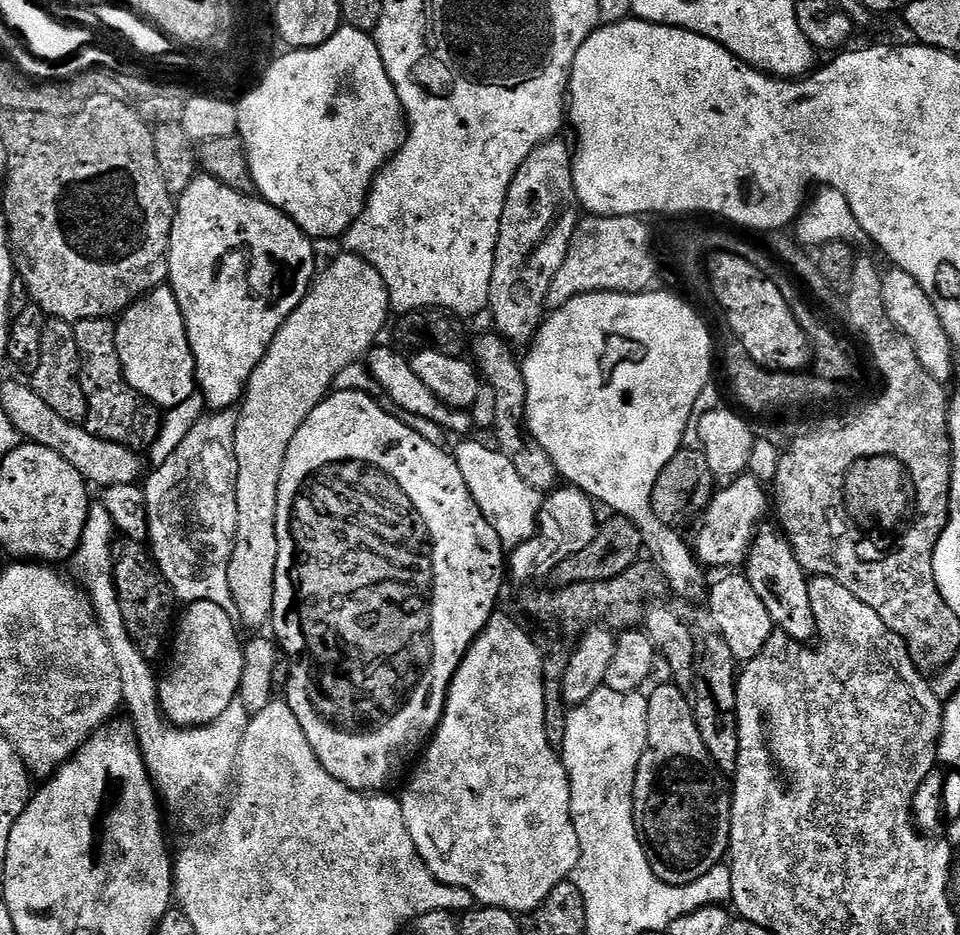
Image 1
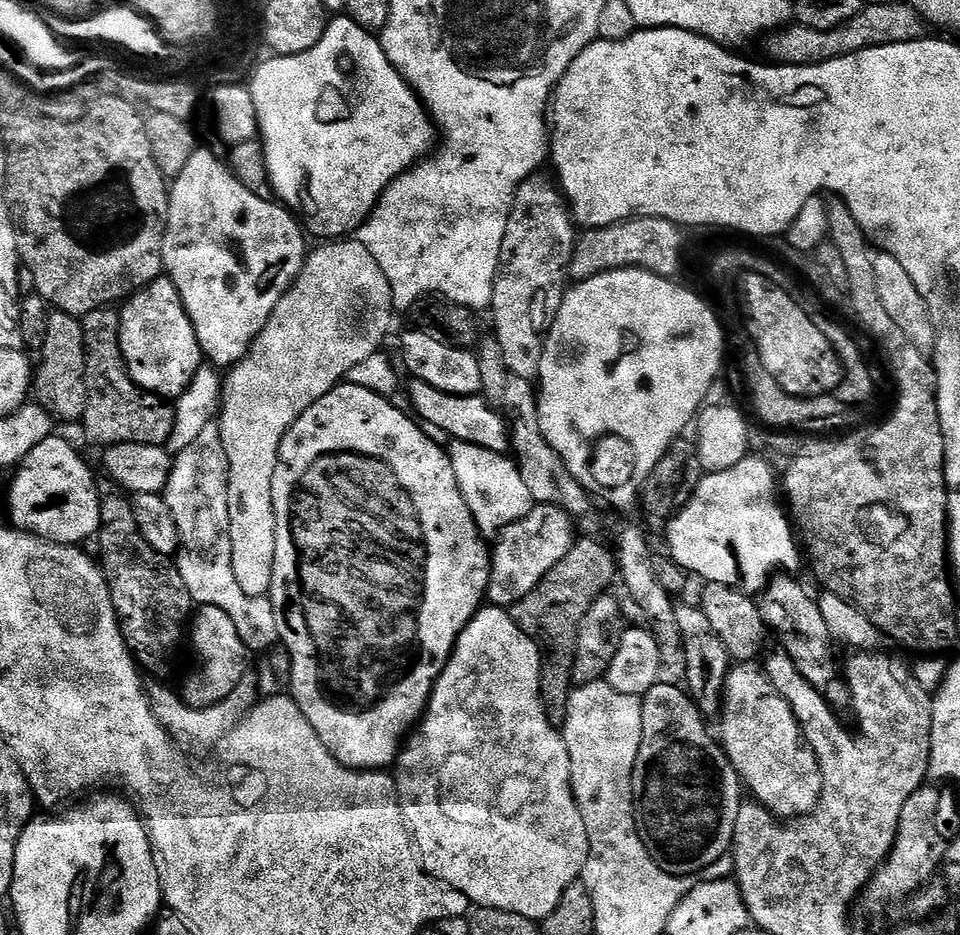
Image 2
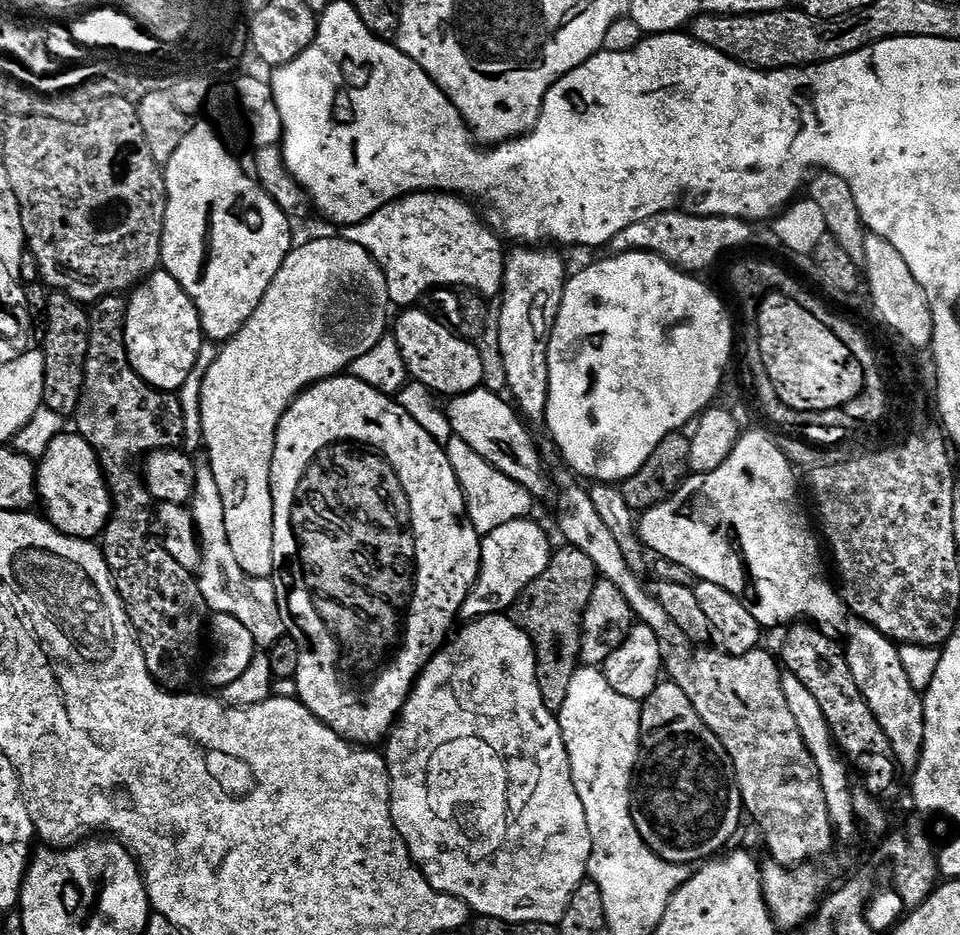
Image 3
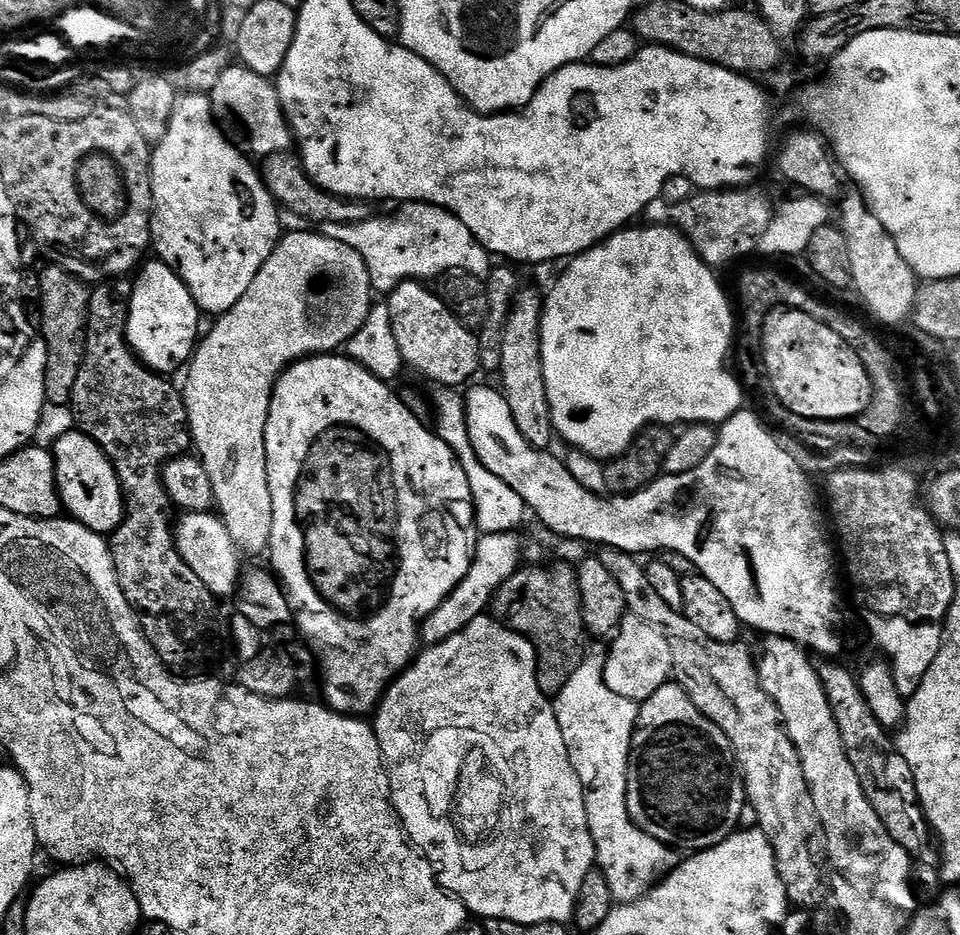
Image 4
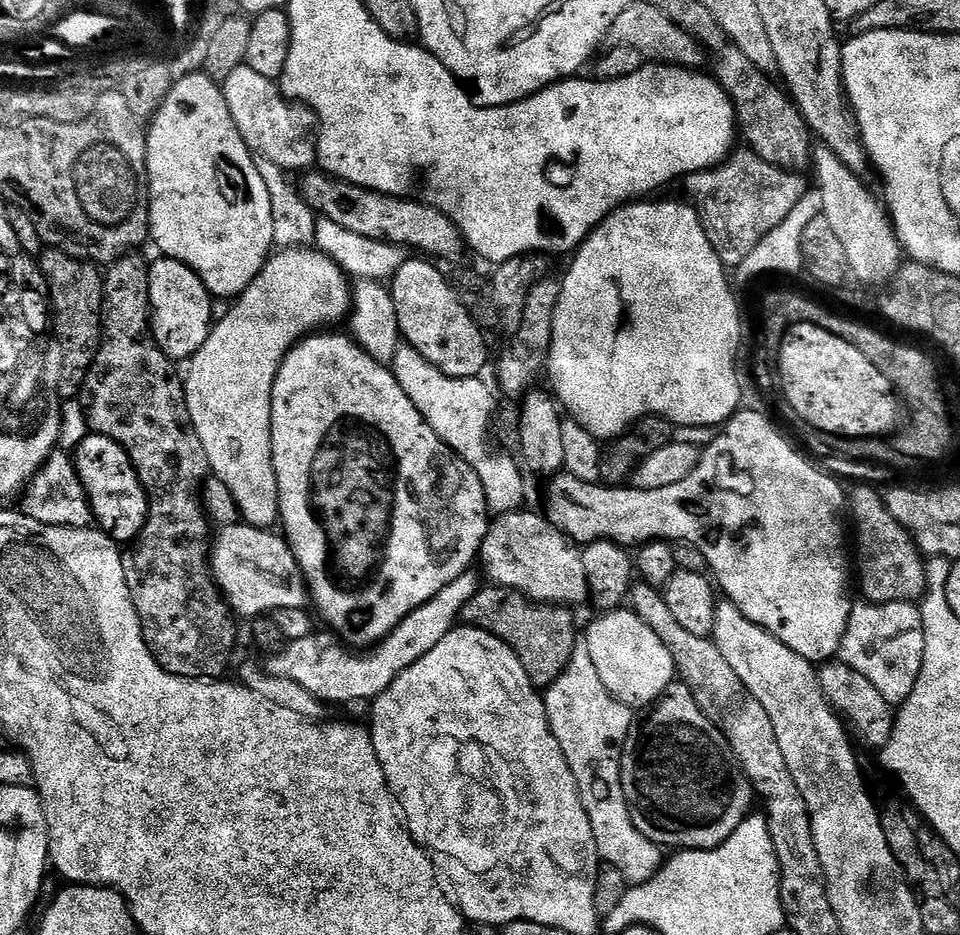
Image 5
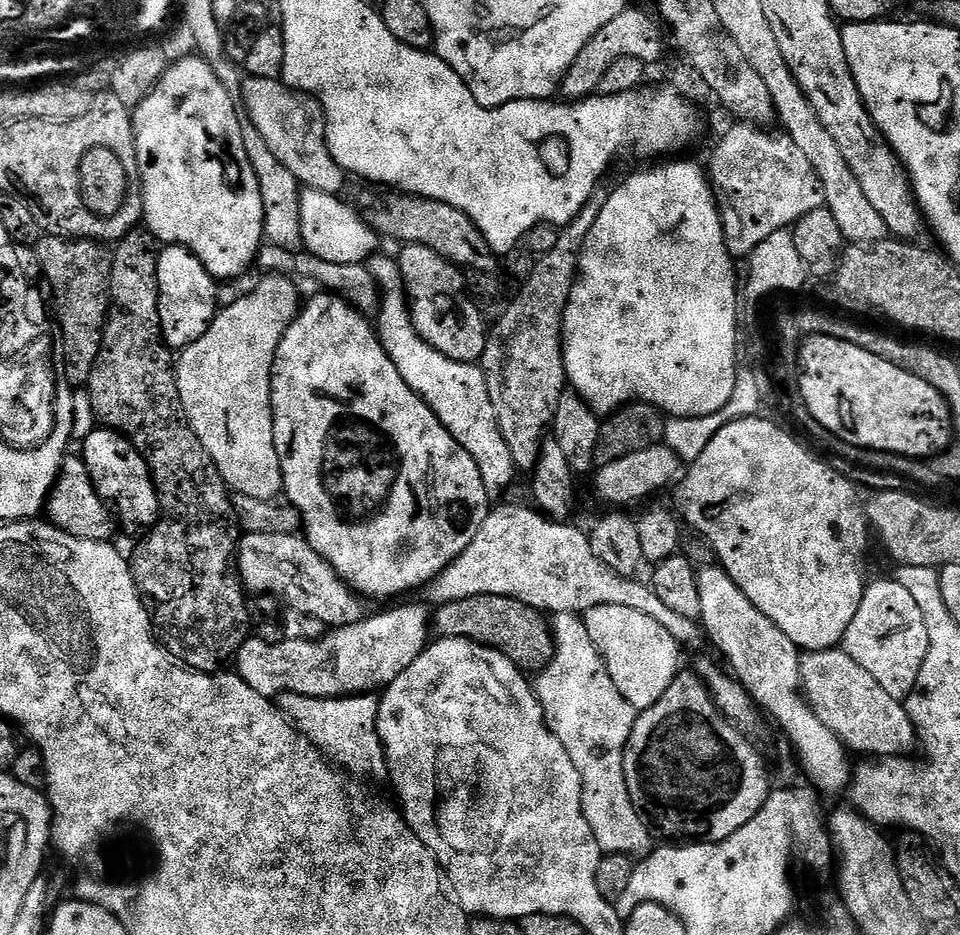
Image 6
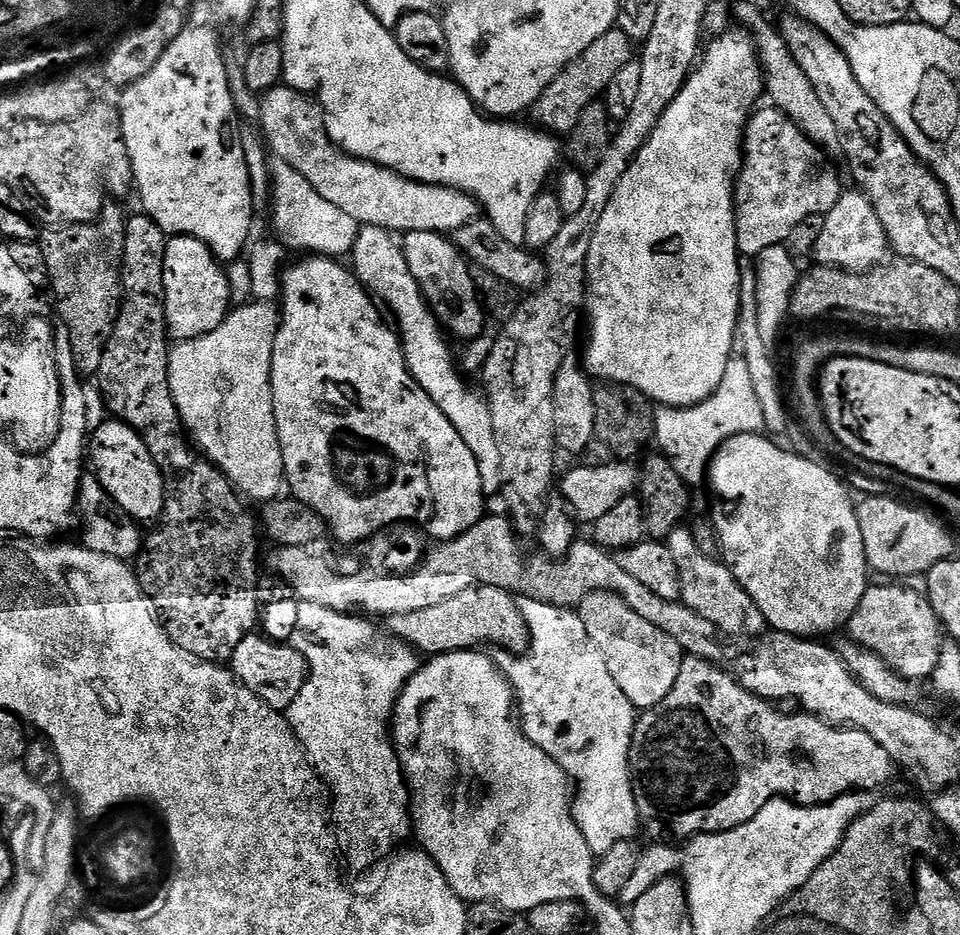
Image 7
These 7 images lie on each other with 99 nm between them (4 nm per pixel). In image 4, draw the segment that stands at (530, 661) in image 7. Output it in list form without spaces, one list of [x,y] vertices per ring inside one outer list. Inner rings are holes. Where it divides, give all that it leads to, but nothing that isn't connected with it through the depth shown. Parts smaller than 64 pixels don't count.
[[[585,658],[555,696],[554,707],[570,762],[584,787],[586,818],[594,838],[598,871],[610,882],[610,894],[616,904],[633,904],[682,862],[677,849],[650,838],[628,813],[628,759],[640,713],[637,701],[622,698],[606,686],[603,659]]]

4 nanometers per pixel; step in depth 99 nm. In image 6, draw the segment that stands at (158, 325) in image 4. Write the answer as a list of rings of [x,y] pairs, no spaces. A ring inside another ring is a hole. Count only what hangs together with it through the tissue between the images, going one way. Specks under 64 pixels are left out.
[[[168,246],[161,251],[158,258],[158,314],[160,315],[160,325],[162,334],[169,348],[173,350],[183,350],[189,348],[206,330],[210,330],[212,320],[218,311],[216,304],[217,281],[190,254],[190,250]]]

